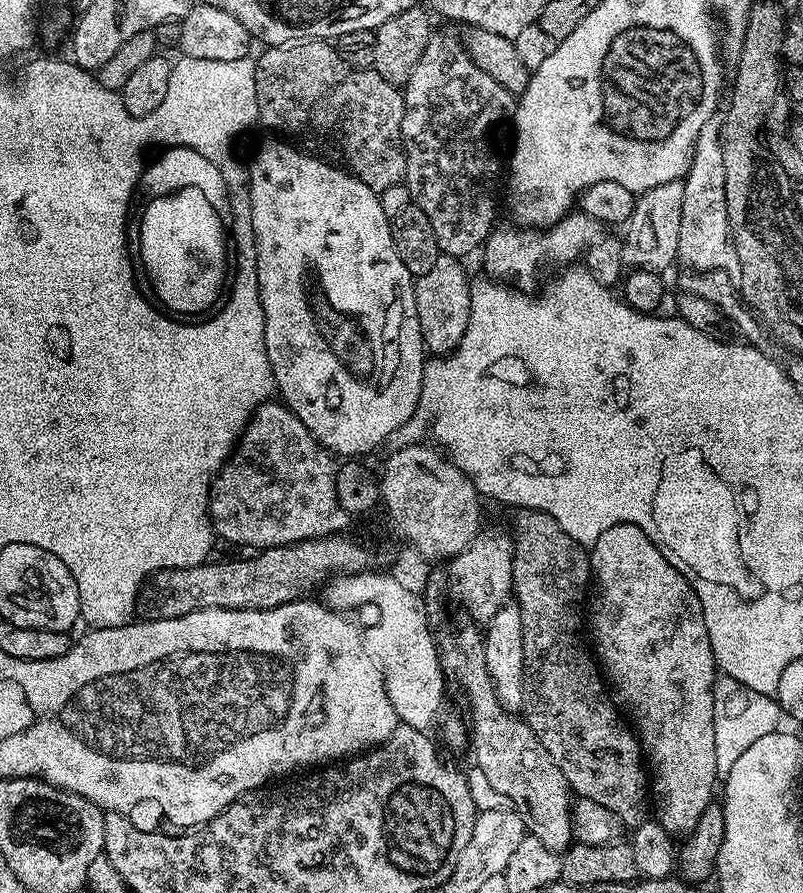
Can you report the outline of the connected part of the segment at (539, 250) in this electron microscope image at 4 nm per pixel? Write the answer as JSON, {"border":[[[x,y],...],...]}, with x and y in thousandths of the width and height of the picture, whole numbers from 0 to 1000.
{"border":[[[721,235],[709,237],[686,255],[669,258],[661,253],[623,254],[614,254],[613,261],[600,274],[603,300],[608,303],[604,306],[609,310],[641,316],[648,320],[653,320],[656,314],[665,312],[667,305],[676,300],[697,302],[704,298],[716,297],[750,264],[750,251]]]}

